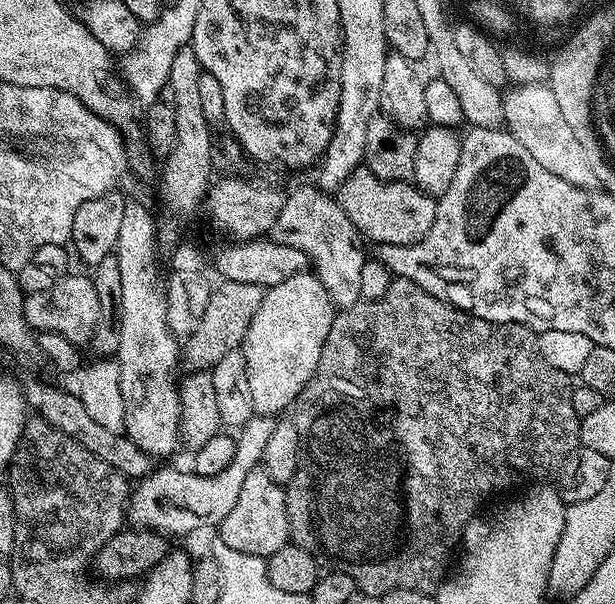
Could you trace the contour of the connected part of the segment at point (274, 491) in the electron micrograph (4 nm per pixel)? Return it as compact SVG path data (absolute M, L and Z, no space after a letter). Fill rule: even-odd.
M262 468L249 472L237 495L237 504L229 511L229 516L217 527L218 541L224 542L237 552L245 552L249 556L270 558L273 552L288 545L291 529L289 528L289 512L287 511L287 492L280 483L269 476Z

